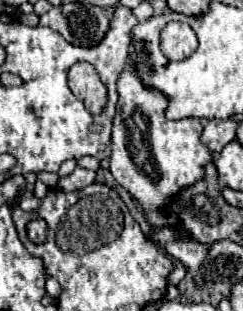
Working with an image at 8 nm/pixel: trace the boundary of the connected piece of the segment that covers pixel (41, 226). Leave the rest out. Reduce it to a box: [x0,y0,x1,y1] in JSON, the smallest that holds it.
[27,219,49,243]

